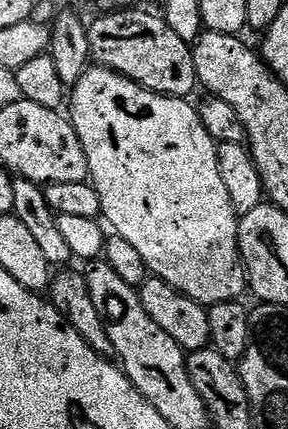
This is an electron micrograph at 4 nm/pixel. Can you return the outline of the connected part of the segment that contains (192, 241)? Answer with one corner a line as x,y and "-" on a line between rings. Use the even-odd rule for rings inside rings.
98,65
88,66
87,72
75,82
75,86
69,91
69,118
77,137
81,141
81,149
85,149
87,158
87,169
89,172
89,182
97,189
97,197
101,197
101,215
105,220
106,226
114,234
119,235
137,253
141,253
141,261
145,261
148,272
154,278
165,281
173,285
182,295
188,295
193,301
210,305
212,303
233,303
242,300
247,286
247,272
243,270
243,264
239,257
239,220
240,216
235,214
233,201
229,201
229,193
221,181
221,169
217,169
217,144
213,137
201,125
201,117
194,106
187,104
186,98
174,99
172,95
158,95
141,85
137,85
132,79
127,79
107,67

